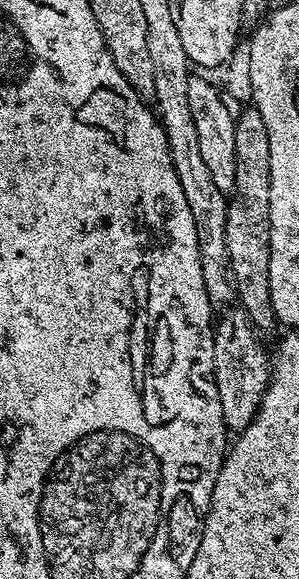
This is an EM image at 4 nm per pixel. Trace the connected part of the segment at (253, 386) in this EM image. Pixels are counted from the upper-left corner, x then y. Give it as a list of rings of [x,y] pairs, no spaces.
[[[228,308],[223,311],[224,314],[215,319],[214,333],[214,380],[218,388],[218,400],[222,400],[222,416],[224,425],[229,431],[239,432],[247,428],[250,420],[258,412],[262,404],[262,396],[268,387],[270,377],[270,358],[266,353],[264,355],[264,346],[260,343],[261,335],[258,333],[252,321],[248,319],[248,313],[242,308]]]

